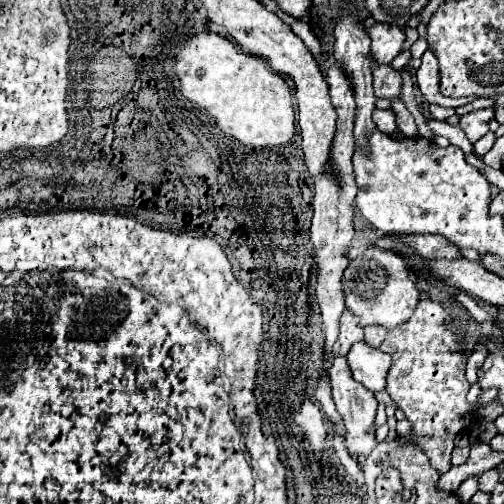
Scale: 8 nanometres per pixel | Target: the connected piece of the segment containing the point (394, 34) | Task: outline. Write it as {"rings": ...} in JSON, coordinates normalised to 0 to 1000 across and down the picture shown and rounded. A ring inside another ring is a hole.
{"rings":[[[738,48],[738,52],[726,52],[730,60],[730,71],[738,79],[738,91],[734,91],[734,111],[746,127],[770,127],[778,123],[798,87],[802,87],[802,56],[790,56],[790,52],[770,52],[770,48]]]}

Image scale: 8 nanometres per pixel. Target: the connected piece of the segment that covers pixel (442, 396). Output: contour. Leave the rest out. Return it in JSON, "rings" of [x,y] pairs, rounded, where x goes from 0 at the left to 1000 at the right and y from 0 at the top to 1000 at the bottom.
{"rings":[[[837,591],[817,631],[802,639],[802,647],[770,655],[762,679],[754,683],[754,694],[778,706],[766,778],[786,806],[802,813],[817,841],[813,861],[794,869],[794,877],[825,881],[833,893],[841,893],[857,929],[873,940],[883,940],[897,925],[893,897],[901,889],[901,869],[929,857],[944,829],[937,802],[925,794],[933,774],[921,746],[929,694],[909,655],[901,655],[905,635],[909,631],[897,627],[873,599]]]}

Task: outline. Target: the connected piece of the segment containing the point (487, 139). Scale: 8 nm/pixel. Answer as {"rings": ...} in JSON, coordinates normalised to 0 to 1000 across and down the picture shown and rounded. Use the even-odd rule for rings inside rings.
{"rings":[[[966,264],[952,278],[938,286],[946,310],[960,310],[978,290],[984,278],[982,266]]]}

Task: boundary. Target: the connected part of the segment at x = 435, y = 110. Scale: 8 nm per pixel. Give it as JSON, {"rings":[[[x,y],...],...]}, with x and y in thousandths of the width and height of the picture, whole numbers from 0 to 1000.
{"rings":[[[861,206],[851,208],[851,220],[857,232],[871,240],[883,240],[887,234],[903,228],[901,214],[879,212]]]}

